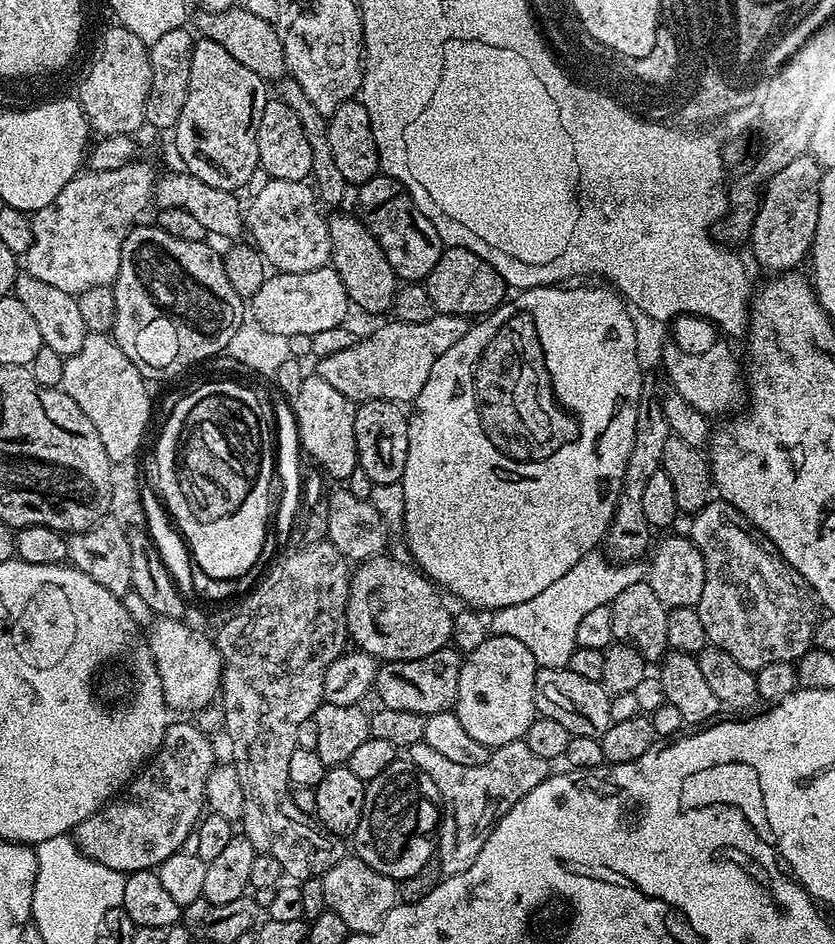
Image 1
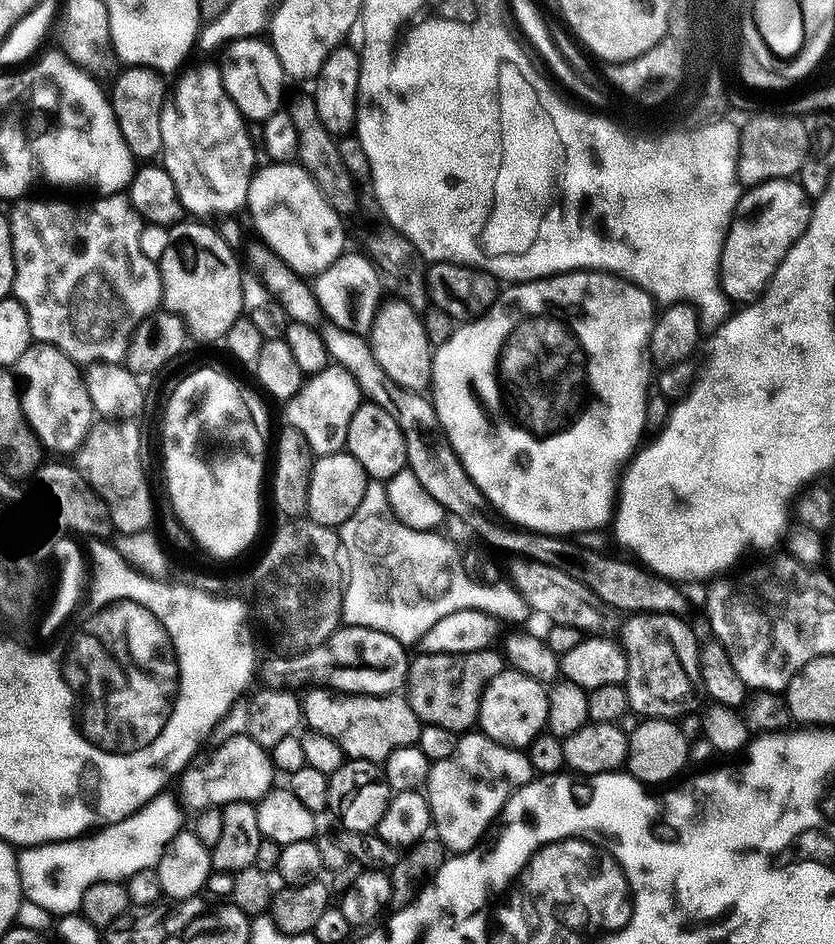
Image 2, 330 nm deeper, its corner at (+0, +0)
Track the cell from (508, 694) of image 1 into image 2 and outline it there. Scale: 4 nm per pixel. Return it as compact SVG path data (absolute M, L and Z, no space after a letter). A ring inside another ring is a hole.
M505 670L499 672L484 687L480 699L479 731L484 732L494 742L511 748L527 749L535 736L545 731L548 723L548 688L521 672Z

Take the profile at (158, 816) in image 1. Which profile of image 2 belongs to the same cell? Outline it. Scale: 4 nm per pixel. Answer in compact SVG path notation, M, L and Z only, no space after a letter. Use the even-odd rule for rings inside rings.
M248 735L230 737L228 741L215 745L208 760L193 762L180 773L178 800L185 809L220 808L230 802L262 799L274 787L274 769L269 749L258 746Z

